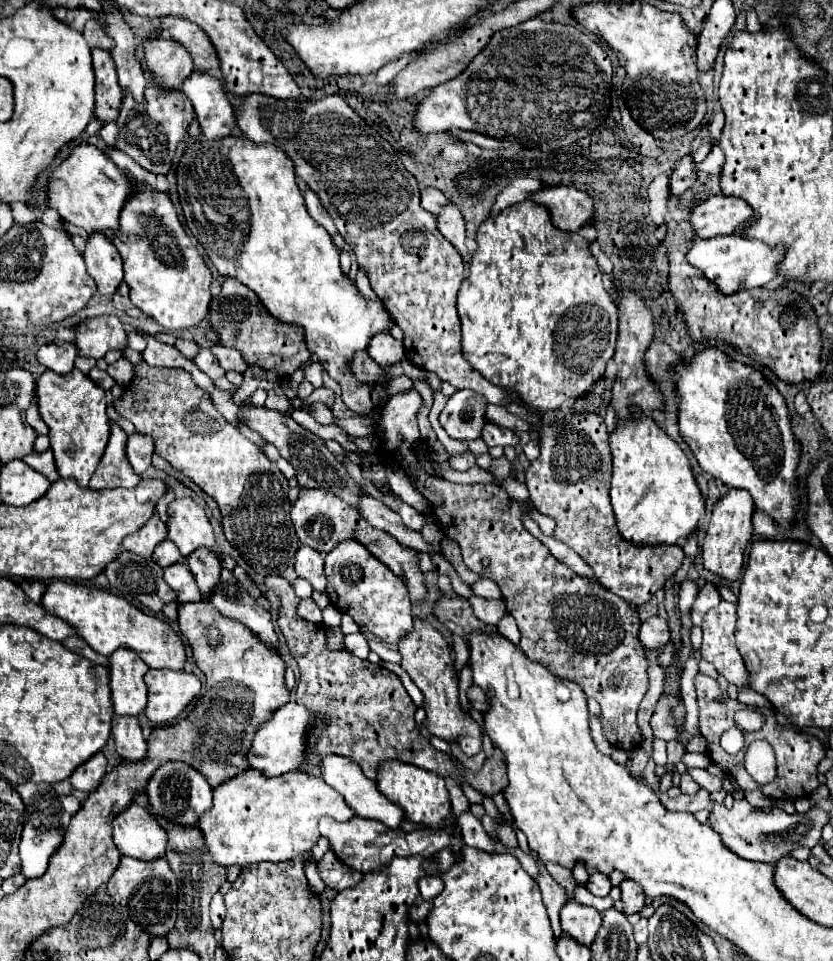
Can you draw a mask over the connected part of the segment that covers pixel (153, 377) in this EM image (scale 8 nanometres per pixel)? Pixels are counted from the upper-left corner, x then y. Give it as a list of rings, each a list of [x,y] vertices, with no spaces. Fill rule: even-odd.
[[[146,362],[136,364],[134,378],[124,388],[124,394],[114,400],[114,408],[136,426],[136,432],[154,438],[154,468],[176,476],[180,482],[188,476],[214,498],[222,512],[226,540],[258,574],[284,572],[294,562],[298,538],[290,520],[288,480],[256,444],[242,436],[236,426],[224,422],[224,416],[212,406],[210,394],[200,390],[186,370],[152,368]]]

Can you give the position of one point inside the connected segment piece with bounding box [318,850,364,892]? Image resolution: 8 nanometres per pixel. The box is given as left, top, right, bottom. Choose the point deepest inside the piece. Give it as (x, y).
(334, 874)

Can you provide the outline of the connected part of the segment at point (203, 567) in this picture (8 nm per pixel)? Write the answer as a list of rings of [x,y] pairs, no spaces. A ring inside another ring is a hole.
[[[200,548],[186,562],[190,566],[190,572],[196,578],[196,584],[200,588],[204,600],[208,600],[216,588],[216,582],[220,578],[220,570],[222,570],[218,556],[208,548]]]

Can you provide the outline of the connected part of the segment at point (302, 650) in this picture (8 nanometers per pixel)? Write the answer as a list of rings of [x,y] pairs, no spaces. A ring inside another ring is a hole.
[[[272,574],[266,578],[266,586],[272,588],[282,600],[278,626],[286,636],[288,648],[300,666],[300,680],[294,700],[304,704],[312,712],[324,712],[328,716],[328,724],[318,724],[318,728],[314,728],[308,736],[308,758],[300,770],[320,776],[318,762],[326,754],[342,754],[356,760],[364,776],[370,780],[376,780],[380,762],[400,760],[436,772],[442,778],[446,774],[452,774],[454,780],[460,784],[454,762],[446,754],[432,748],[430,742],[424,740],[416,730],[416,704],[404,690],[400,678],[390,670],[372,664],[370,660],[352,656],[348,650],[330,652],[326,648],[324,628],[298,616],[296,606],[300,598],[294,594],[292,584],[286,578]]]

